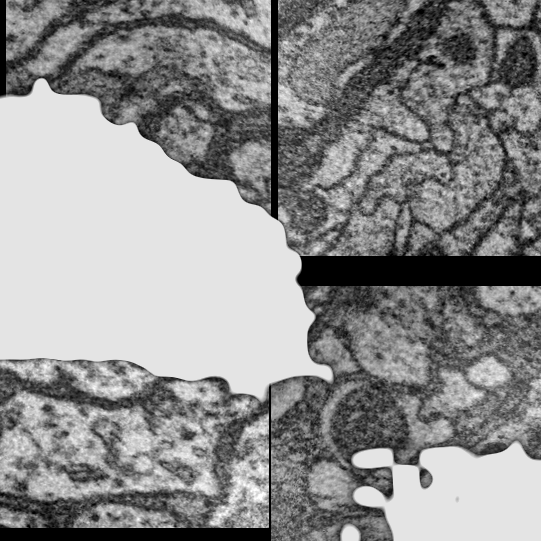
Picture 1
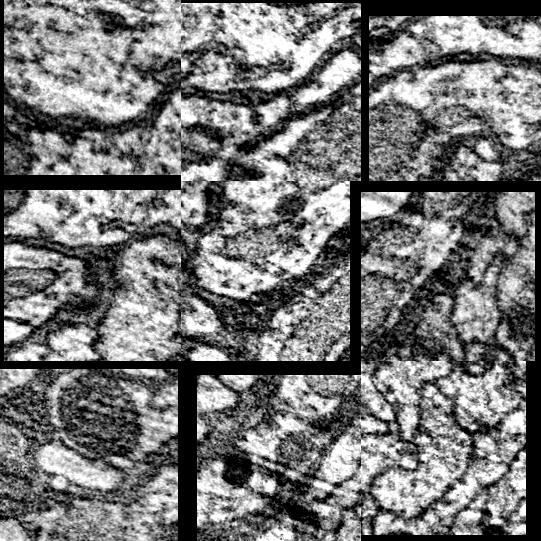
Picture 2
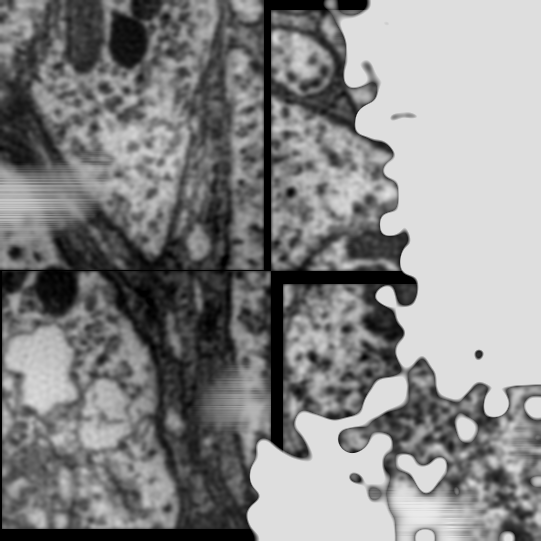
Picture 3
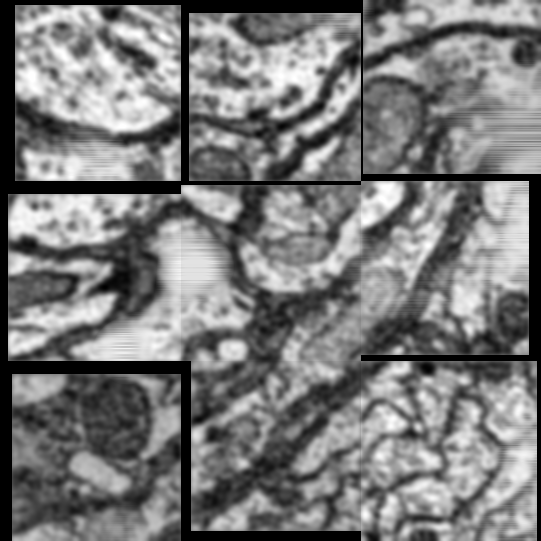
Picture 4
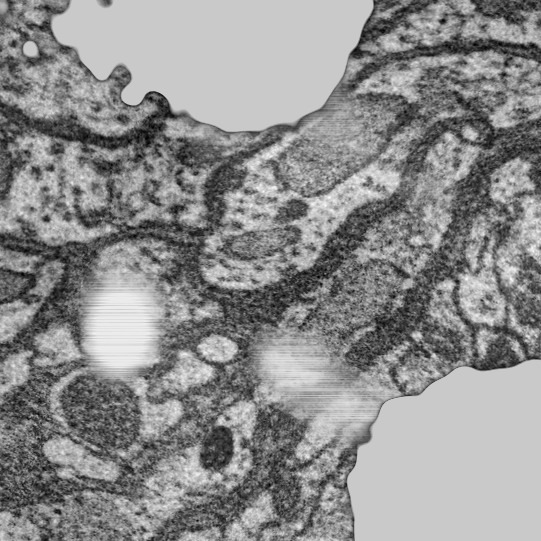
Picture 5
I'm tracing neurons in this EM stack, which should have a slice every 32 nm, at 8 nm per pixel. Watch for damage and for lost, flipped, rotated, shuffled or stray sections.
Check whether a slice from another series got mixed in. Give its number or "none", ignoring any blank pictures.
3

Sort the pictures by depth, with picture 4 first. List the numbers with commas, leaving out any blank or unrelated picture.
4, 2, 5, 1

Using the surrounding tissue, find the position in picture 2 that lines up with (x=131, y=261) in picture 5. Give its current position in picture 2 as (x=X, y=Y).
(x=140, y=267)

